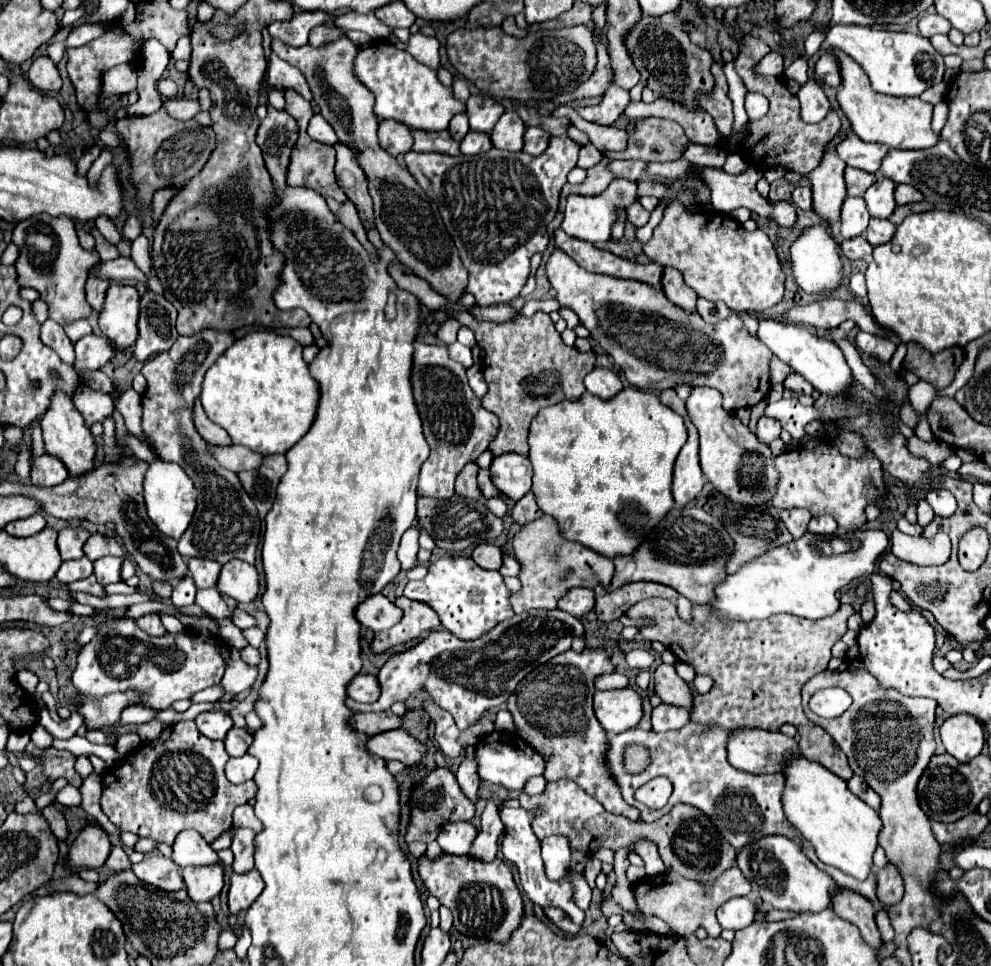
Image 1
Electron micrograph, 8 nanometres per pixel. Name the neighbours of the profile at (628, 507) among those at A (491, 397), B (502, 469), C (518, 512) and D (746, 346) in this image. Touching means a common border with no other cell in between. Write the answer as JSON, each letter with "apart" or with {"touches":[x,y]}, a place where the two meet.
{"A":{"touches":[540,410]},"B":{"touches":[532,471]},"C":{"touches":[536,502]},"D":{"touches":[640,388]}}

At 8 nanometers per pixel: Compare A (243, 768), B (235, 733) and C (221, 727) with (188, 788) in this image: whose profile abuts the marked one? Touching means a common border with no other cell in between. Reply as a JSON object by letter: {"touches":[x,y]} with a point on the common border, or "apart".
{"A":{"touches":[229,780]},"B":{"touches":[225,749]},"C":{"touches":[204,734]}}

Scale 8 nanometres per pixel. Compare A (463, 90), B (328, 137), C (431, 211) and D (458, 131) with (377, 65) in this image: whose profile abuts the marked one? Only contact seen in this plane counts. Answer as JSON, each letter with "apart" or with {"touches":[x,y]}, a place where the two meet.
{"A":{"touches":[456,96]},"B":"apart","C":{"touches":[364,85]},"D":{"touches":[453,117]}}

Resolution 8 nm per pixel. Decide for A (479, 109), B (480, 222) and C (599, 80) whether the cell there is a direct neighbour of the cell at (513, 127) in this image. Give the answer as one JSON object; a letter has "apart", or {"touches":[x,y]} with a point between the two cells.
{"A":{"touches":[495,123]},"B":{"touches":[507,150]},"C":"apart"}

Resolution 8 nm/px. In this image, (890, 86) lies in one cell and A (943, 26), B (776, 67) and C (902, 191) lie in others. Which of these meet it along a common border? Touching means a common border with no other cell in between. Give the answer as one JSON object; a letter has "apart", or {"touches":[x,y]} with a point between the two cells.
{"A":{"touches":[922,36]},"B":"apart","C":"apart"}

